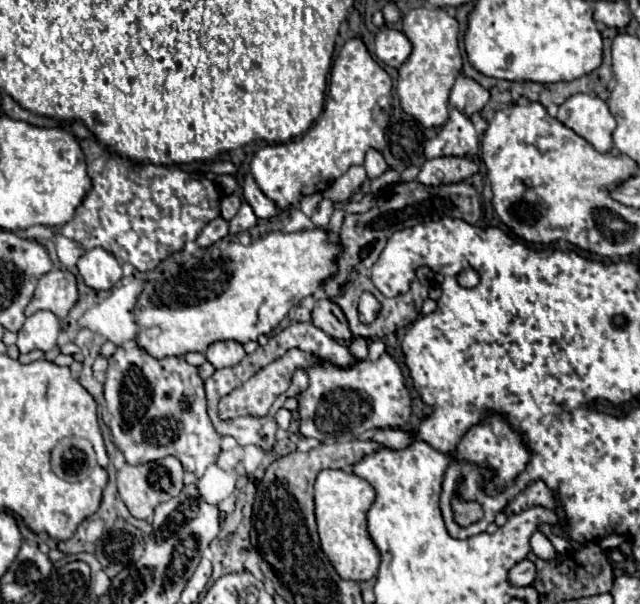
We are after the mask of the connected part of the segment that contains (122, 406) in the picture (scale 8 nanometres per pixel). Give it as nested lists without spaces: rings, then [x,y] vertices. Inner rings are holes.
[[[130,339],[116,347],[114,355],[108,359],[104,397],[110,413],[114,445],[122,451],[130,465],[174,455],[186,471],[202,477],[206,467],[216,461],[222,437],[208,417],[204,381],[198,375],[198,367],[188,365],[184,357],[156,359],[148,355],[136,339]],[[182,393],[190,393],[190,397],[194,397],[194,409],[190,413],[182,413],[180,409]]]

